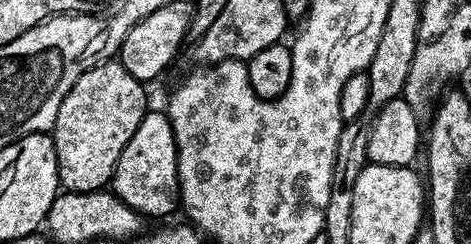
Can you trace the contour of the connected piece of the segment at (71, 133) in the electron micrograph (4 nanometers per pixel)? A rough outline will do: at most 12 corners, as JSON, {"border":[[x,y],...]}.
{"border":[[121,61],[75,81],[52,128],[58,181],[100,191],[148,110]]}

